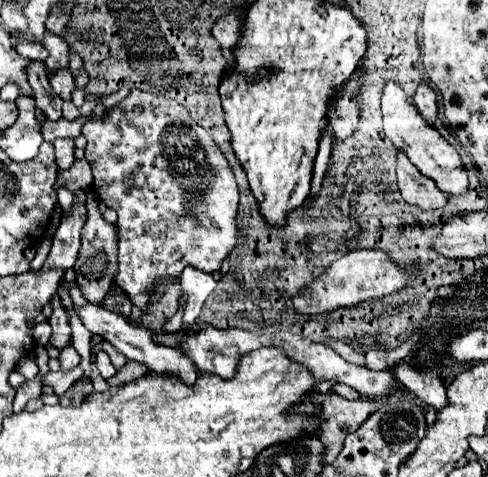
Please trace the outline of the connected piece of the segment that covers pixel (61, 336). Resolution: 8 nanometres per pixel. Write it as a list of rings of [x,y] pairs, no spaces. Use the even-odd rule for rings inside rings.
[[[54,294],[54,298],[52,298],[52,308],[54,308],[54,312],[52,312],[52,318],[48,320],[50,322],[50,326],[52,326],[52,338],[50,338],[50,342],[56,346],[56,348],[66,348],[66,346],[70,346],[72,344],[72,328],[70,328],[70,320],[68,320],[68,314],[64,312],[64,308],[60,306],[60,298],[58,298],[58,294]]]

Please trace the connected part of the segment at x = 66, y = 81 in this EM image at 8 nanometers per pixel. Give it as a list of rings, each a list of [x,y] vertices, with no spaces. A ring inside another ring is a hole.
[[[68,70],[54,72],[50,78],[50,86],[62,100],[72,100],[72,92],[76,86],[74,86],[74,76]]]

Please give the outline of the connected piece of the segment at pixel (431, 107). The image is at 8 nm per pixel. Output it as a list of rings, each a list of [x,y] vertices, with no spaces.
[[[426,84],[418,86],[418,90],[414,94],[414,104],[426,122],[430,122],[430,124],[436,122],[438,102],[436,102],[436,92],[430,86],[426,86]]]

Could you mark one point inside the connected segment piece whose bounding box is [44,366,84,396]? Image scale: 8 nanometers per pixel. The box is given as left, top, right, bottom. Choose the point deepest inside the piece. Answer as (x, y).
(62, 380)

